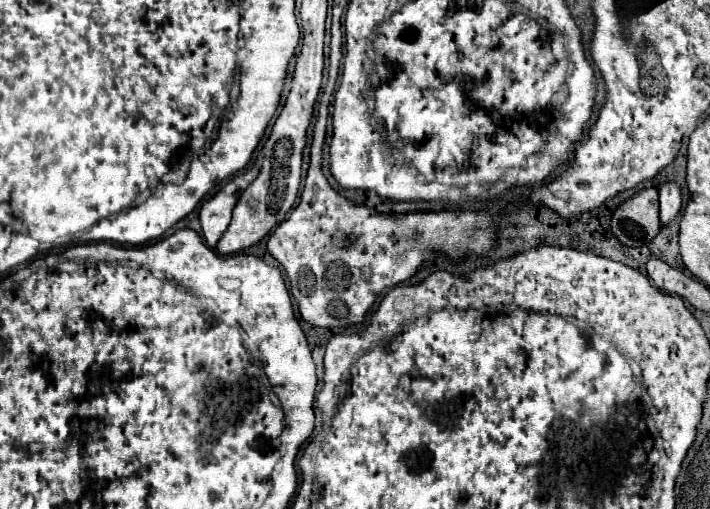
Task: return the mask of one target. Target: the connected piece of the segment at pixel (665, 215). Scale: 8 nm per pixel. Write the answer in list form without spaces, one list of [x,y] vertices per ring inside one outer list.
[[[676,181],[662,183],[658,187],[658,191],[660,191],[660,221],[662,221],[662,225],[666,225],[680,211],[680,207],[682,207],[682,193],[680,193],[680,185]]]

